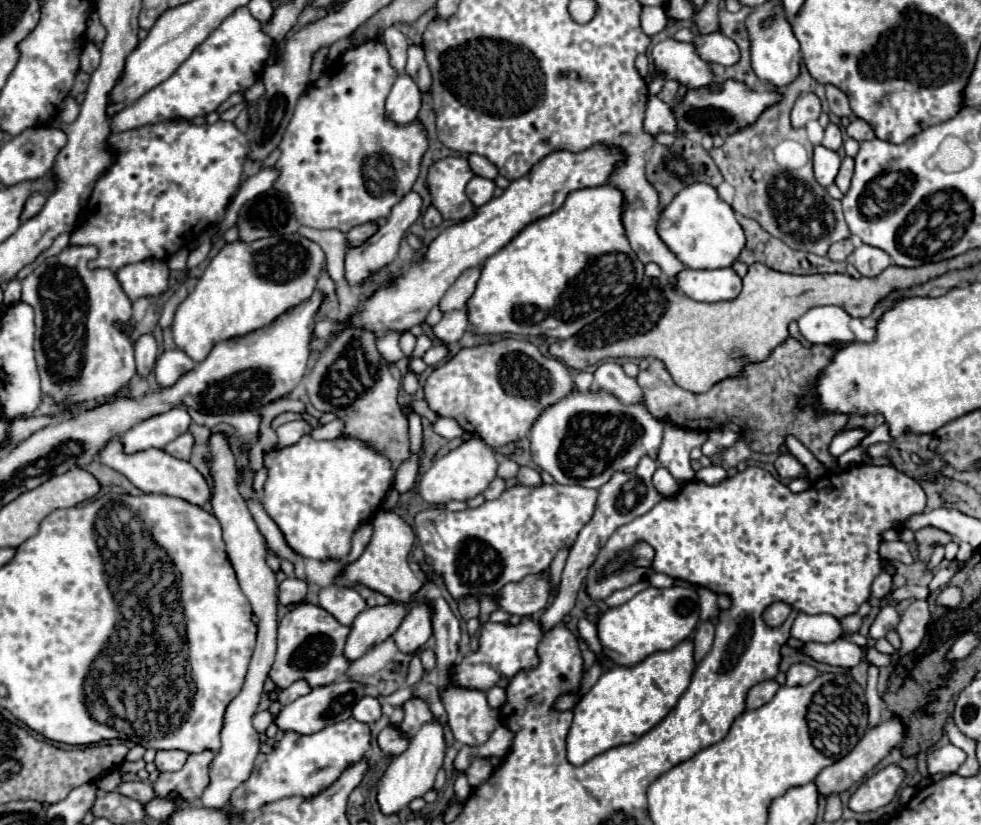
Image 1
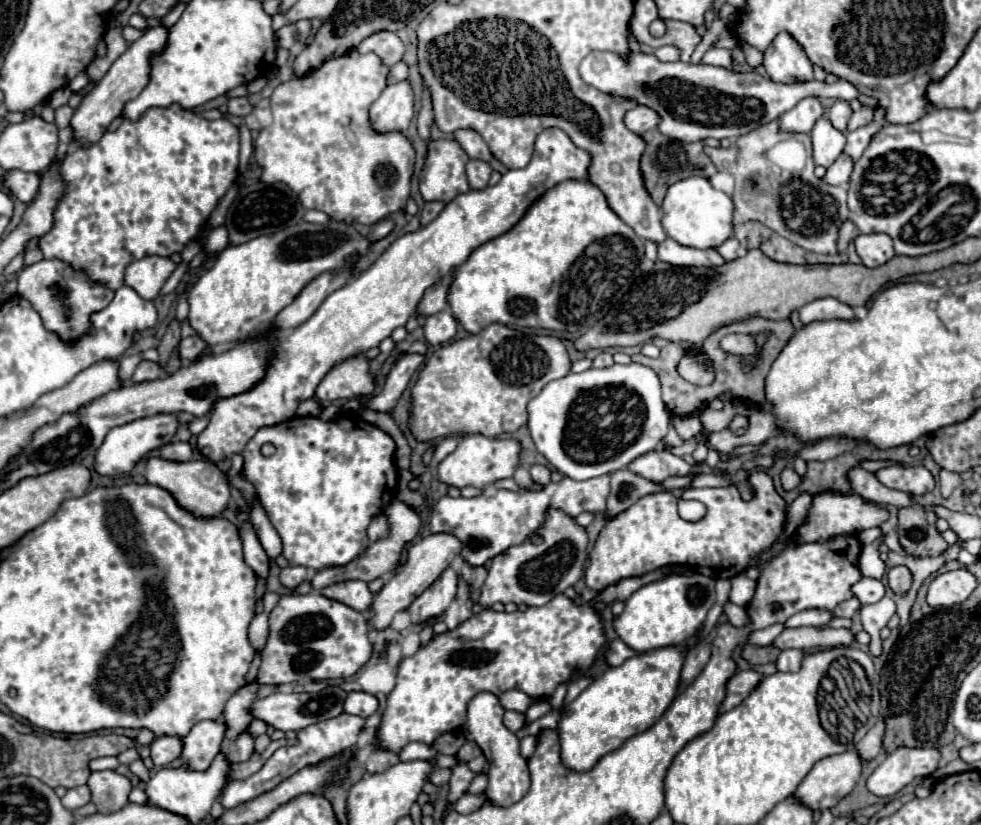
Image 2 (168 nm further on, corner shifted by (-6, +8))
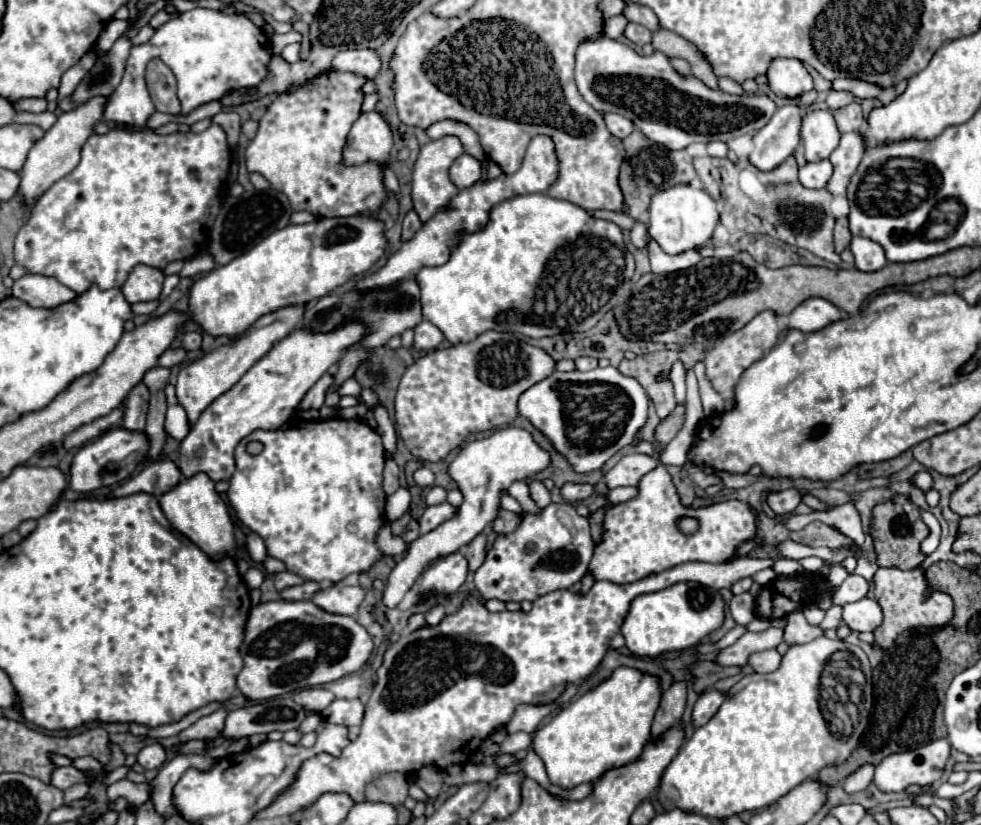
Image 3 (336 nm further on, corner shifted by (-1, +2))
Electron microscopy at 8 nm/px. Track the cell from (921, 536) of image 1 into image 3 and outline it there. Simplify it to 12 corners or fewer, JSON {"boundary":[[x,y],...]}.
{"boundary":[[907,496],[873,510],[877,564],[923,564],[929,528]]}

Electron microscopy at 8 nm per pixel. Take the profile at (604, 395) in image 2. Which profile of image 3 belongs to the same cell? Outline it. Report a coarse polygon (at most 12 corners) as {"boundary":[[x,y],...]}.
{"boundary":[[617,368],[553,372],[519,398],[573,472],[637,444],[649,394]]}

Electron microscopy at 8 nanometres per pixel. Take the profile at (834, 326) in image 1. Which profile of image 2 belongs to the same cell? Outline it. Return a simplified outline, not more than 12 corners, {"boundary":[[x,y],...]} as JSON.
{"boundary":[[818,298],[800,308],[802,324],[832,318],[854,312],[836,298]]}

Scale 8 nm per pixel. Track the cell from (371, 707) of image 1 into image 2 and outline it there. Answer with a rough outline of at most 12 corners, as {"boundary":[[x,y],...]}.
{"boundary":[[348,692],[344,712],[368,718],[378,710],[376,696]]}

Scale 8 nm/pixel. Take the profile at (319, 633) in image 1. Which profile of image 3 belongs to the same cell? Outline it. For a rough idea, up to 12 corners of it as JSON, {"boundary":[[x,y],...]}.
{"boundary":[[313,602],[249,612],[237,686],[255,702],[357,672],[373,642]]}

